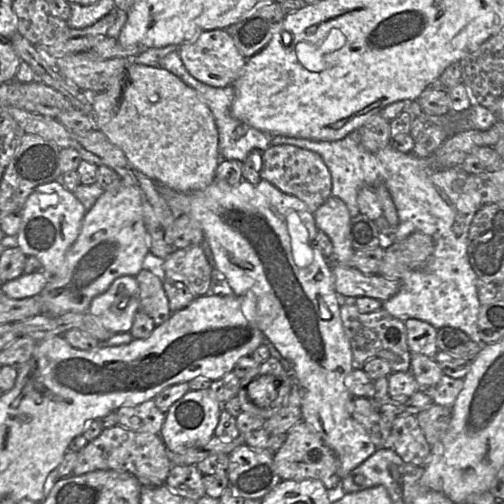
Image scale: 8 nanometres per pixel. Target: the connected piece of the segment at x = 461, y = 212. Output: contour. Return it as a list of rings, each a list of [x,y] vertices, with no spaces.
[[[358,130],[337,141],[315,141],[277,135],[273,137],[270,146],[281,144],[298,146],[315,152],[322,158],[331,174],[332,195],[345,203],[351,218],[360,214],[357,196],[361,188],[375,187],[379,183],[386,185],[396,206],[399,224],[392,237],[381,243],[383,249],[404,240],[415,232],[421,232],[433,238],[435,249],[426,268],[408,272],[401,281],[399,292],[383,302],[384,310],[404,322],[408,319],[418,319],[431,324],[437,330],[443,327],[459,329],[474,342],[483,345],[478,330],[478,314],[481,307],[477,293],[478,277],[470,264],[467,252],[470,225],[483,204],[480,198],[471,198],[468,194],[467,184],[465,184],[468,173],[461,167],[440,170],[436,168],[434,155],[418,158],[413,154],[401,153],[393,147],[392,143],[376,153],[370,153],[362,146]]]

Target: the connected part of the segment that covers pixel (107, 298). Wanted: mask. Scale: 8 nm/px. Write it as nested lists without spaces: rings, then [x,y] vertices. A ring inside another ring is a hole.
[[[133,276],[116,278],[107,291],[96,296],[90,303],[88,312],[113,334],[130,332],[135,314],[140,310],[139,285]]]

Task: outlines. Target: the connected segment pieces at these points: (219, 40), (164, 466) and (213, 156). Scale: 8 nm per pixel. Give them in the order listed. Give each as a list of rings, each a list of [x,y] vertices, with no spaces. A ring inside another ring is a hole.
[[[224,29],[203,31],[193,41],[181,44],[178,52],[185,68],[195,79],[219,88],[232,86],[247,61],[236,48],[232,37]]]
[[[120,424],[105,428],[101,434],[78,452],[73,475],[79,476],[96,470],[115,470],[134,475],[143,487],[158,487],[165,484],[173,464],[159,434],[137,432]]]
[[[132,63],[110,78],[106,90],[93,93],[95,127],[125,154],[130,163],[159,186],[188,193],[203,190],[214,180],[221,161],[214,116],[197,92],[161,67]]]

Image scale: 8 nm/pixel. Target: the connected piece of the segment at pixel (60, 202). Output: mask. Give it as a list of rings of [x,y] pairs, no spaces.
[[[61,180],[39,185],[28,196],[23,208],[18,248],[26,256],[35,256],[48,277],[56,275],[64,262],[66,252],[79,236],[86,209]]]

